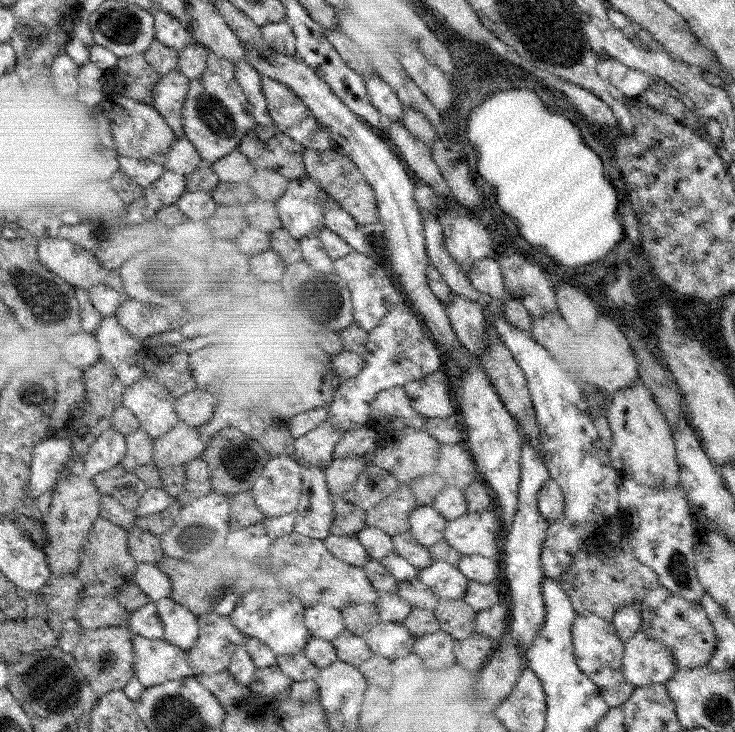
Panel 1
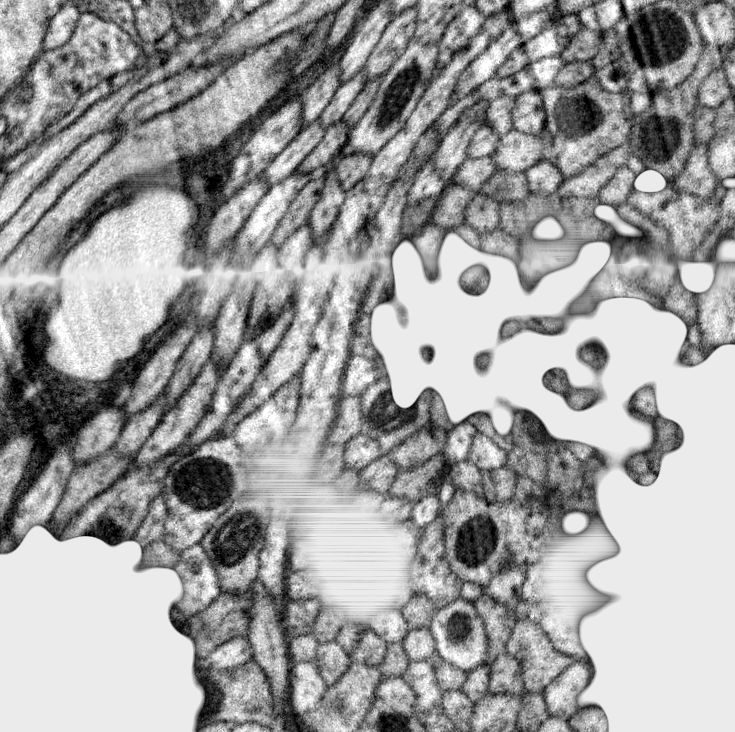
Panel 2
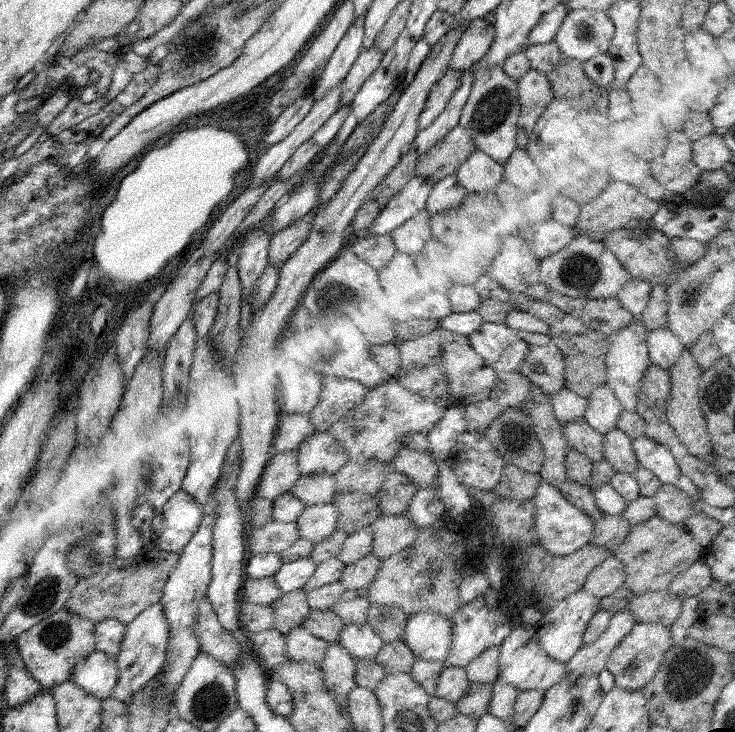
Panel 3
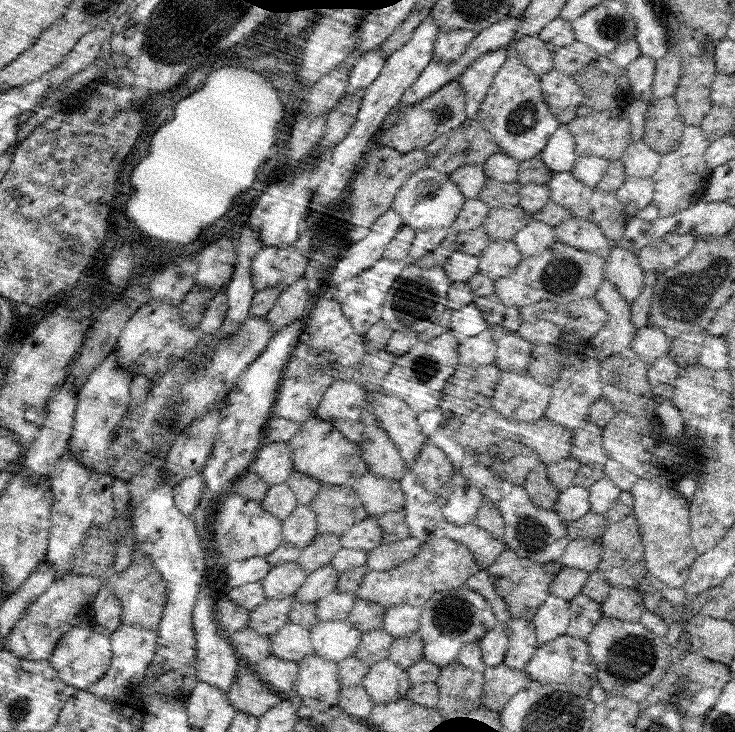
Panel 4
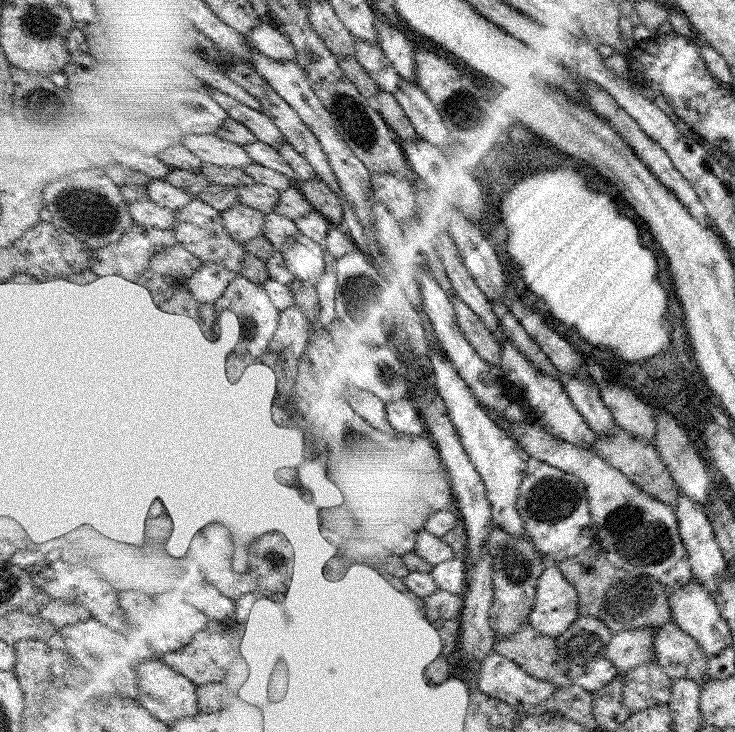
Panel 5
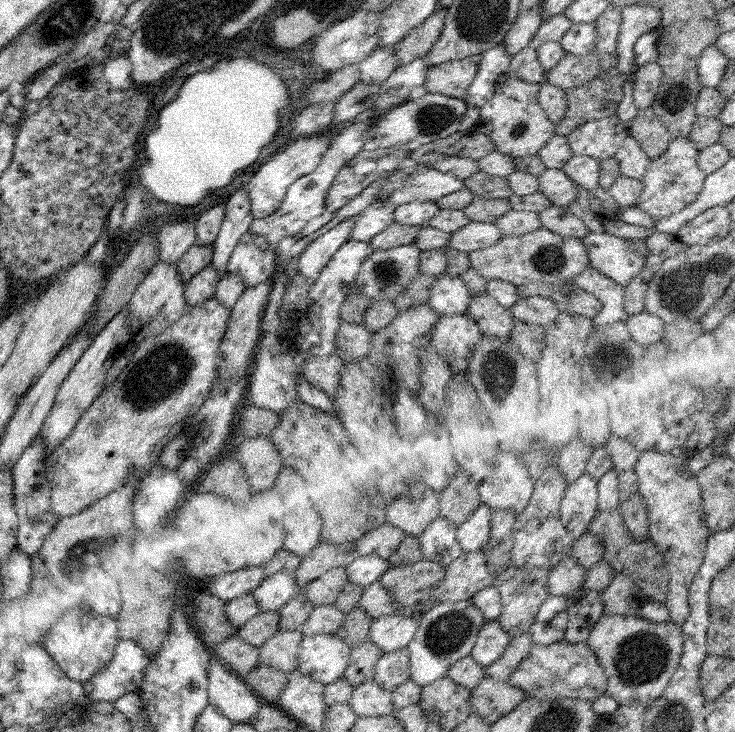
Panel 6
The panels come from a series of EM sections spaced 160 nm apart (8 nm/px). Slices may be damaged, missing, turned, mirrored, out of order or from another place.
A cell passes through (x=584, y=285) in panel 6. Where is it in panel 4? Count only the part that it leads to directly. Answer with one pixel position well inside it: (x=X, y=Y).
(x=616, y=337)

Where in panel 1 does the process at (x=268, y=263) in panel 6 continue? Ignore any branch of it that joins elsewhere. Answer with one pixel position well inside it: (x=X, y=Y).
(x=485, y=275)

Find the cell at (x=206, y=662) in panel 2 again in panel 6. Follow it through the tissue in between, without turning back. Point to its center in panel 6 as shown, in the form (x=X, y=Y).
(x=212, y=729)

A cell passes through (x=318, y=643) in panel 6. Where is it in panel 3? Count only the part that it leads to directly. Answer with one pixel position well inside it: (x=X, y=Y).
(x=361, y=642)

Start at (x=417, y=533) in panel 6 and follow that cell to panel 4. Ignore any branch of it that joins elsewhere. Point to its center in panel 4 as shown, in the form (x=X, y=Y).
(x=379, y=495)

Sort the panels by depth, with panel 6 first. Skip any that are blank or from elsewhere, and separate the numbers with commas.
6, 4, 1, 3, 5, 2

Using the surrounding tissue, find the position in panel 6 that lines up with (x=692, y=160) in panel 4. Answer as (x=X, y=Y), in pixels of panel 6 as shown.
(x=685, y=167)

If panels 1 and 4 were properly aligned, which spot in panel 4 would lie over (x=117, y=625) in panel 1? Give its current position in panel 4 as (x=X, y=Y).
(x=617, y=625)

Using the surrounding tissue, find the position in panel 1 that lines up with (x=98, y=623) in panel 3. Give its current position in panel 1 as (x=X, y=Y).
(x=633, y=616)

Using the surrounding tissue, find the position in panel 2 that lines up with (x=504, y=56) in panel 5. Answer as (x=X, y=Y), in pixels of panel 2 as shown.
(x=245, y=81)

